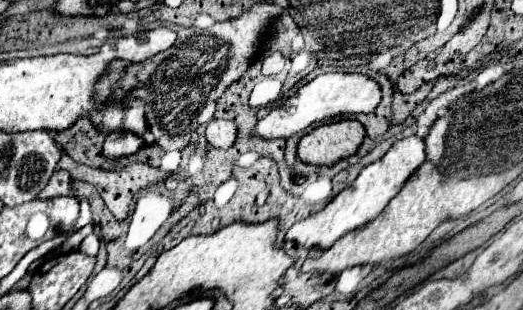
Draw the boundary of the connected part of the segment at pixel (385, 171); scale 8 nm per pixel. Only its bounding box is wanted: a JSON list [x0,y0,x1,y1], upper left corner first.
[286,136,426,250]

